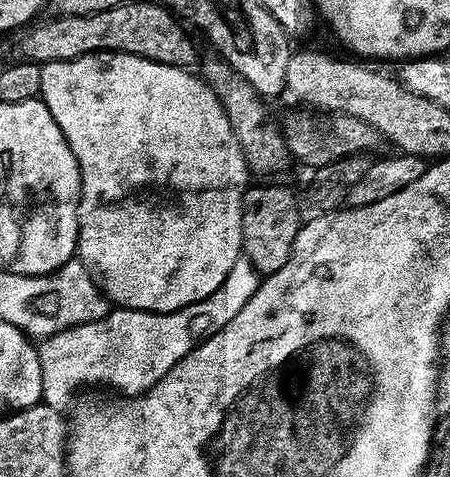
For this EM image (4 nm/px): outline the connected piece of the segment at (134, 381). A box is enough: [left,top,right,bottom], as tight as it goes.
[37,254,260,413]

